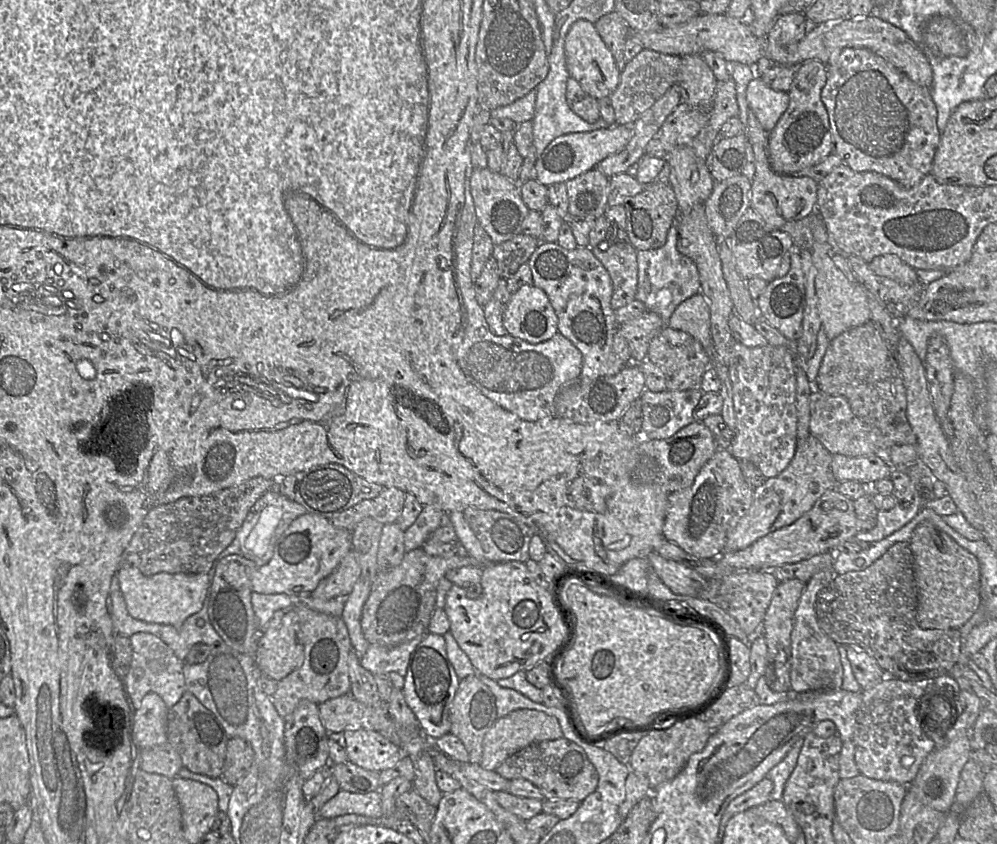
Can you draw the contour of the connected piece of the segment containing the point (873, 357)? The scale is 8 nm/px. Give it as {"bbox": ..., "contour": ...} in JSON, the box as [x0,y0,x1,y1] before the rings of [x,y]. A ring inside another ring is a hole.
{"bbox":[814,321,916,445],"contour":[[[869,321],[852,327],[829,341],[814,390],[844,396],[854,414],[867,427],[876,427],[894,445],[915,445],[916,436],[908,422],[906,389],[889,342]]]}

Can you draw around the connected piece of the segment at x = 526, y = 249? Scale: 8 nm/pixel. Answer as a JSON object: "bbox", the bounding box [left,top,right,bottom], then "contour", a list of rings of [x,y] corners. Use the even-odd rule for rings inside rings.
{"bbox":[492,234,539,278],"contour":[[[518,234],[510,240],[494,247],[492,259],[496,262],[501,278],[509,278],[526,264],[538,247],[539,239]]]}

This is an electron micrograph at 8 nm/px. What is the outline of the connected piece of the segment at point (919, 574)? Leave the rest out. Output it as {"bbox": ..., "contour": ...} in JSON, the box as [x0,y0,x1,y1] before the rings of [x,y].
{"bbox":[908,522,981,629],"contour":[[[930,522],[920,523],[908,542],[914,556],[917,588],[916,620],[923,629],[962,627],[981,607],[981,565],[978,558]]]}

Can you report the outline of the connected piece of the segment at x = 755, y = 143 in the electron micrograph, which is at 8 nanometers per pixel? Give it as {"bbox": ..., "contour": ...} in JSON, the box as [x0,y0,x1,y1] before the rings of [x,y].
{"bbox":[731,63,818,228],"contour":[[[741,63],[731,65],[731,78],[736,85],[738,118],[744,126],[747,138],[747,161],[754,156],[755,173],[751,179],[751,205],[772,228],[781,227],[790,221],[800,220],[816,212],[818,181],[807,176],[781,175],[773,170],[768,153],[768,134],[760,125],[746,99],[746,89],[750,81],[758,77],[754,66]]]}

